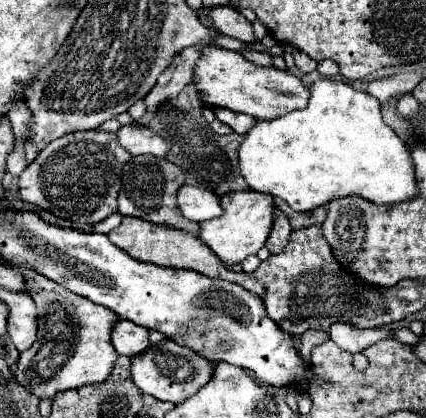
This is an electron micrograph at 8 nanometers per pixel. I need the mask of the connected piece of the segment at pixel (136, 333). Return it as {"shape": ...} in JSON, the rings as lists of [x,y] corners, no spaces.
{"shape":[[[117,320],[113,324],[111,340],[113,340],[115,350],[119,354],[127,354],[127,356],[135,356],[137,352],[145,352],[151,346],[149,330],[137,326],[137,324],[131,324],[127,320]]]}

